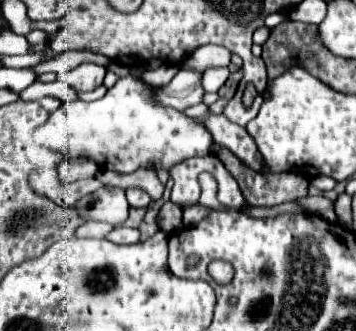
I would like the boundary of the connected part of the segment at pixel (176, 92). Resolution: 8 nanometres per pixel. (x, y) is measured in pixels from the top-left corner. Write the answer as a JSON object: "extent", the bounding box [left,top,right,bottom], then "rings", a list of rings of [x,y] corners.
{"extent":[153,69,204,111],"rings":[[[180,69],[168,85],[154,87],[154,89],[153,99],[158,105],[184,111],[192,105],[202,103],[202,97],[204,97],[202,71]]]}

